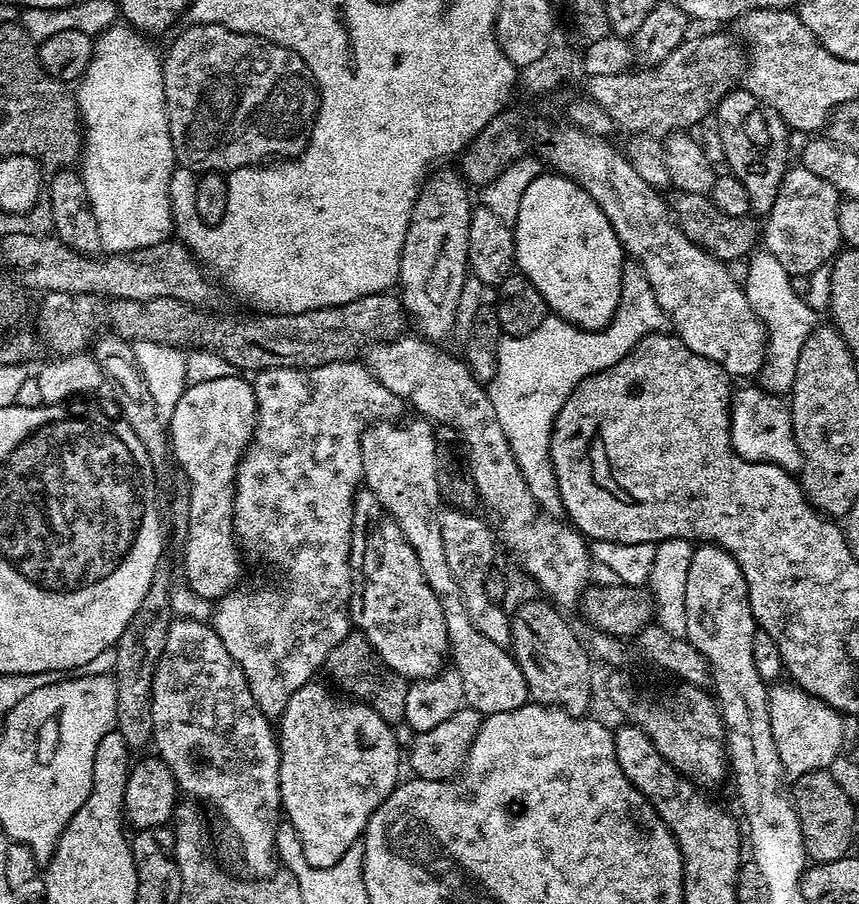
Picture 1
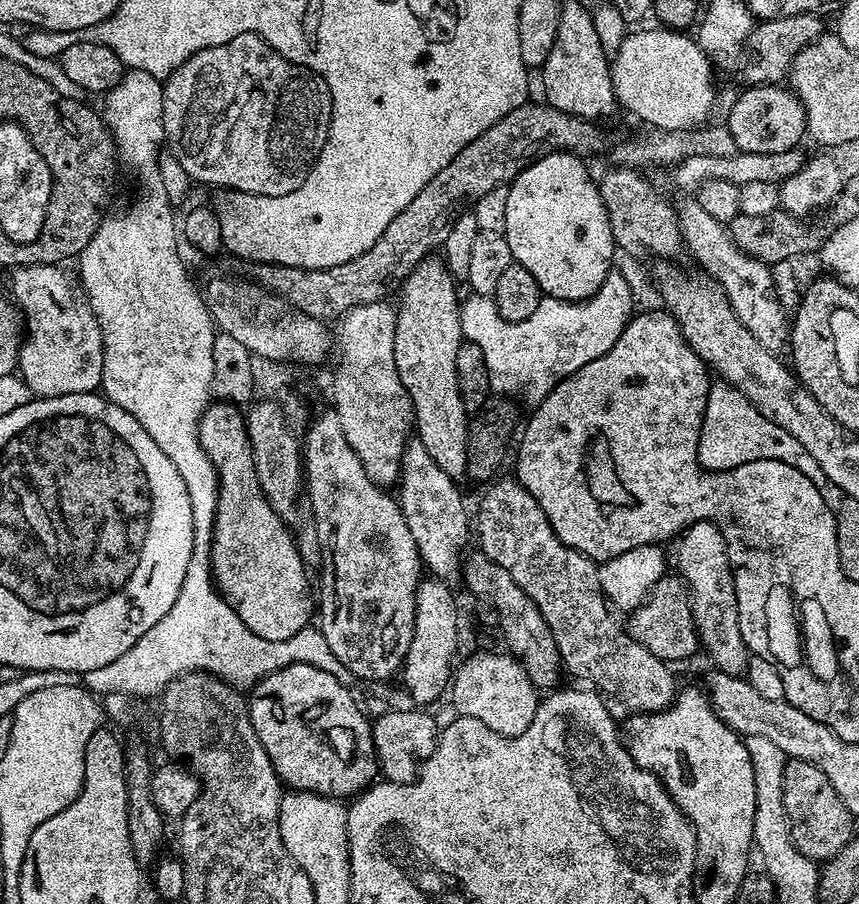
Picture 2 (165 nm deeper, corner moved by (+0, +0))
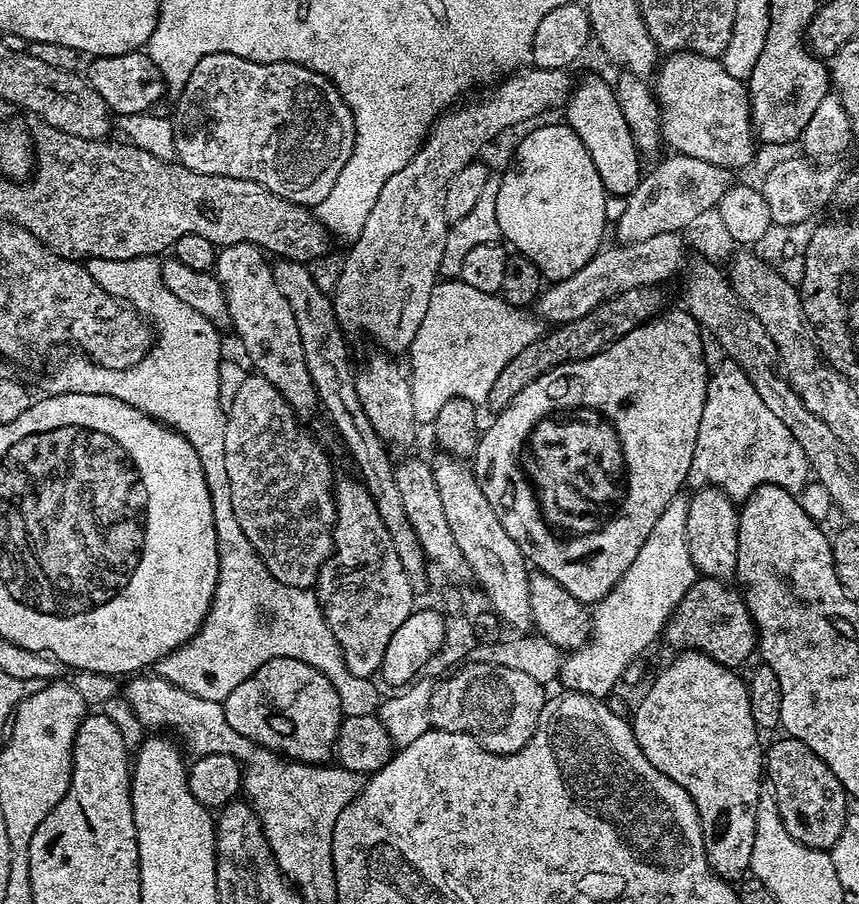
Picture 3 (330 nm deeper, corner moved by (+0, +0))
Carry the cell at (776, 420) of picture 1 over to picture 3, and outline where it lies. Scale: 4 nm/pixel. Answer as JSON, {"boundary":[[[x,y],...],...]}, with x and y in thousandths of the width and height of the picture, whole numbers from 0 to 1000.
{"boundary":[[[849,397],[841,400],[825,417],[822,448],[797,531],[800,539],[807,543],[836,540],[861,555],[888,535],[906,537],[923,546],[934,544],[944,528],[934,493],[893,451],[860,403]]]}

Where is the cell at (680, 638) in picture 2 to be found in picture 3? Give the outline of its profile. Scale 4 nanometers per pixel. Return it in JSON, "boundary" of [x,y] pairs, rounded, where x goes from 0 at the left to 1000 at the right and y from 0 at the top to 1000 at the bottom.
{"boundary":[[[825,637],[813,639],[799,653],[794,666],[782,676],[782,681],[771,700],[772,711],[792,721],[816,721],[831,732],[853,741],[870,732],[882,717],[880,689],[865,658],[851,645]]]}

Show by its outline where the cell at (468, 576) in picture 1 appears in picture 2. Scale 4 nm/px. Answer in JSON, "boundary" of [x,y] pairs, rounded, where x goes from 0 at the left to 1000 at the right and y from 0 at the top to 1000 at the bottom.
{"boundary":[[[480,485],[470,492],[470,506],[466,512],[466,530],[463,556],[473,573],[473,582],[477,582],[477,591],[482,591],[484,607],[489,611],[492,625],[504,638],[518,644],[534,643],[538,637],[538,610],[544,607],[545,586],[547,591],[547,566],[540,559],[540,549],[536,545],[532,532],[505,507],[501,507],[501,498],[491,493],[487,485]]]}

